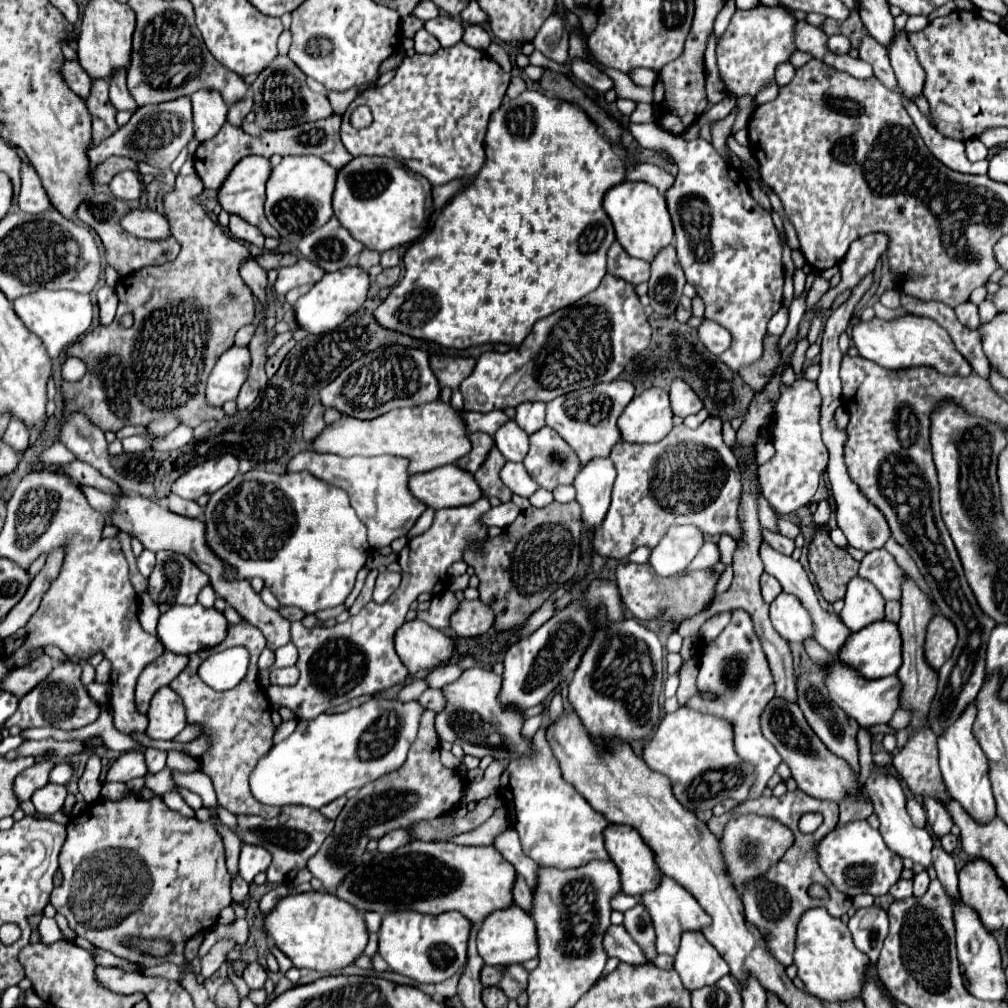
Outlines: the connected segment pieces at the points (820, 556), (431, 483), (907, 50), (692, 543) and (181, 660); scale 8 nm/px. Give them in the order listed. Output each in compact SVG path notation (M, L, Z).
M820 530L808 548L810 570L816 576L820 594L832 604L842 600L848 582L858 574L860 562L856 562L846 550L832 544L828 532Z
M456 464L414 474L410 480L410 490L420 502L434 510L468 506L482 498L482 488L476 484L476 478L470 472L460 472Z
M898 32L892 46L888 48L890 64L894 68L896 80L900 82L900 90L906 100L914 102L924 88L924 70L916 58L916 52L908 44L906 32Z
M670 528L668 534L660 540L660 544L652 548L648 564L658 576L674 576L694 560L702 544L704 536L698 528Z
M166 650L152 664L148 664L136 684L136 710L146 714L154 692L162 686L168 686L184 670L186 662L188 662L188 656L180 656Z

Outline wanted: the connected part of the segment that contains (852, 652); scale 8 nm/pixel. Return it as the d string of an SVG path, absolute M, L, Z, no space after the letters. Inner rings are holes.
M878 620L876 624L868 624L860 632L854 632L840 652L840 660L844 660L844 664L848 666L854 666L866 678L884 678L896 674L902 664L900 656L902 656L900 628L890 620Z

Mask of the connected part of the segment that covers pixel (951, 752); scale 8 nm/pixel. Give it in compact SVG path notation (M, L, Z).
M968 704L960 718L952 722L940 736L938 736L938 760L940 760L940 772L944 778L944 784L954 800L962 804L962 808L978 822L988 822L996 816L994 808L994 794L992 794L992 784L990 784L990 768L986 754L982 752L974 732L972 724L976 720L976 704Z

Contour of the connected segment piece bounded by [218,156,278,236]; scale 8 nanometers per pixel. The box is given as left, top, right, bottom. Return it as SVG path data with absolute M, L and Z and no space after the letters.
M246 156L246 158L242 158L234 166L232 174L226 178L222 188L218 190L218 202L226 212L238 214L246 222L258 226L264 236L278 236L278 232L268 224L268 220L264 216L264 188L266 188L266 182L268 182L270 174L272 174L272 164L270 164L268 158L262 158L262 156Z

